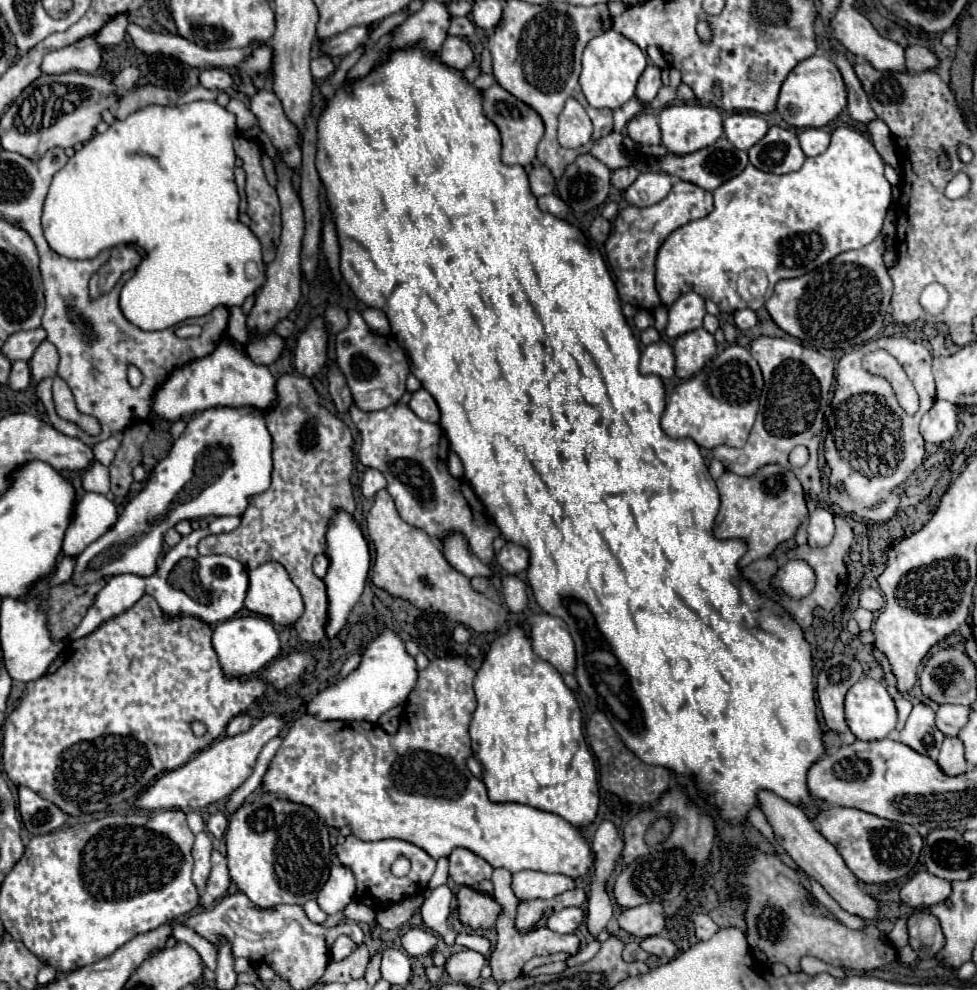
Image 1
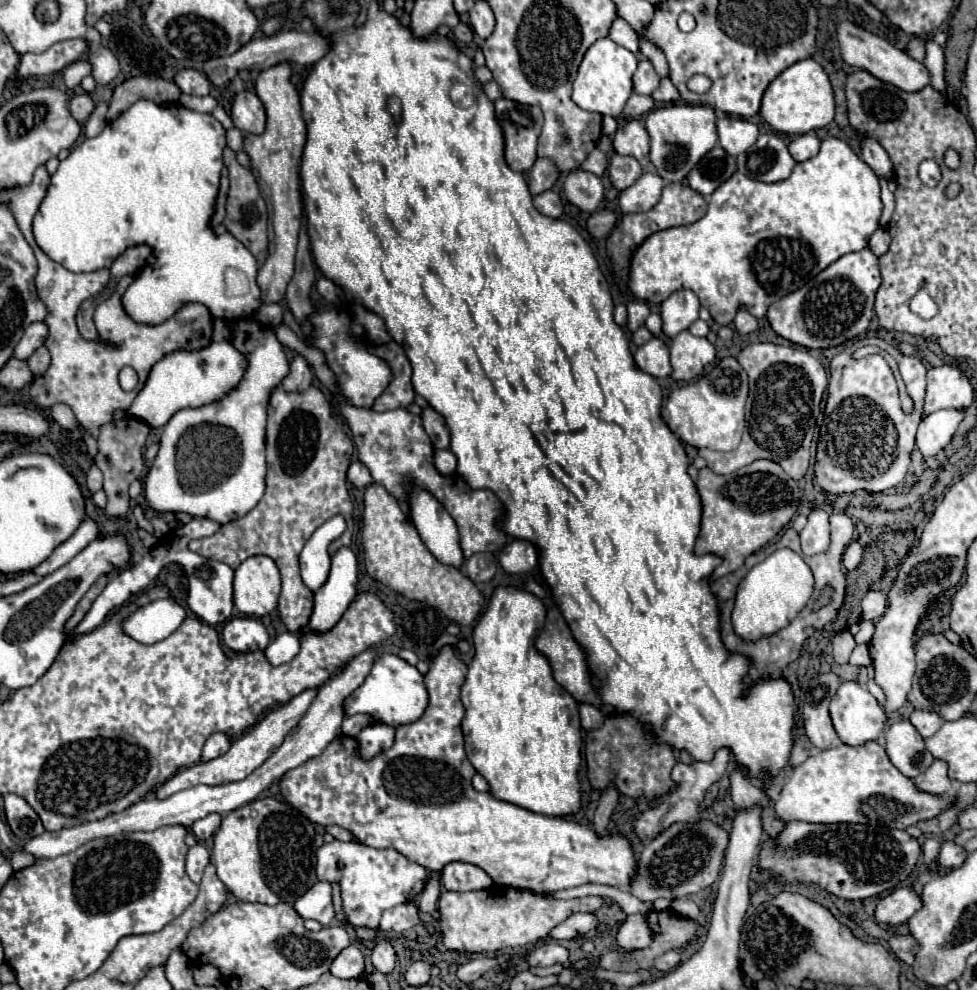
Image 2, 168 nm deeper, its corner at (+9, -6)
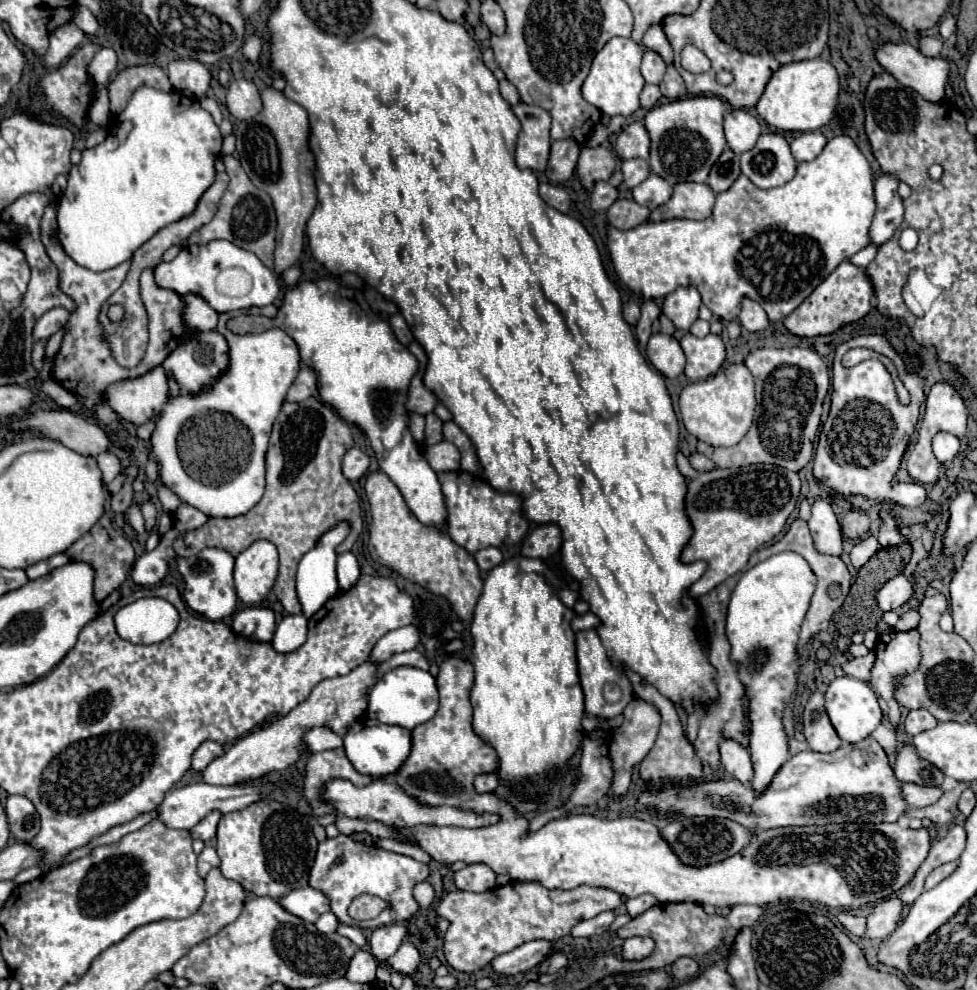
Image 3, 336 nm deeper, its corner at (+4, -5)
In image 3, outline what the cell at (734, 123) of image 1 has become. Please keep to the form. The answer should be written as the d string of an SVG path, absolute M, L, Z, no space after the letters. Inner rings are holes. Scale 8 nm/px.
M733 110L725 114L725 138L735 154L751 150L761 134L761 126L747 110Z

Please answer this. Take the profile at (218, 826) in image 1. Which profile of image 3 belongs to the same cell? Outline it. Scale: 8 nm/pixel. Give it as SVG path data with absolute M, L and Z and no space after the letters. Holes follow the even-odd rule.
M219 812L207 814L197 826L191 828L191 836L193 838L201 838L203 842L213 842L215 832L217 832L217 824L219 824L219 818L221 818Z

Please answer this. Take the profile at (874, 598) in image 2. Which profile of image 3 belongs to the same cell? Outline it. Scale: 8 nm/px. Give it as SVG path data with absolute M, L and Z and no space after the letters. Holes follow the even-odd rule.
M899 574L893 580L885 582L883 588L877 592L877 604L883 612L887 610L897 610L901 608L913 594L913 586L911 586L911 578Z

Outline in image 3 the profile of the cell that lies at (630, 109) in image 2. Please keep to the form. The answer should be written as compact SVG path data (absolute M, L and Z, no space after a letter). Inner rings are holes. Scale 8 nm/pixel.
M647 84L647 86L643 88L643 92L641 92L641 108L649 110L649 108L657 106L659 100L661 100L659 86L651 86L651 84Z

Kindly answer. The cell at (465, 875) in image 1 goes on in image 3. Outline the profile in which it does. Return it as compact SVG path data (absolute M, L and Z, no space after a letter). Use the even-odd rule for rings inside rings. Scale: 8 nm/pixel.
M467 864L463 870L453 874L453 882L459 890L485 892L495 888L497 876L487 864Z

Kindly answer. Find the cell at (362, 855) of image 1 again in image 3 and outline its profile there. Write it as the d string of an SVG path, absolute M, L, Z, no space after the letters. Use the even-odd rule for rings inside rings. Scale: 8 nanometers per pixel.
M339 834L337 838L327 838L325 842L319 844L317 856L315 856L315 864L311 868L311 876L309 876L309 886L325 892L331 900L331 912L349 926L357 926L357 928L379 928L391 922L399 922L399 920L407 920L411 918L417 910L419 904L413 898L413 886L419 882L425 882L429 876L429 866L423 862L417 862L409 856L401 856L395 852L387 852L375 846L367 846L361 842L351 840L345 834ZM361 894L371 894L371 896L379 896L381 900L391 904L391 910L385 908L377 918L371 920L353 920L347 914L347 908L351 904L351 900L355 900Z

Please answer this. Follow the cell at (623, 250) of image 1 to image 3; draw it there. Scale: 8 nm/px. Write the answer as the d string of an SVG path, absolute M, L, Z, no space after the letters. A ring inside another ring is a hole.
M679 182L673 188L671 200L651 212L649 222L663 222L673 218L705 220L711 216L713 202L715 202L715 194L707 184Z

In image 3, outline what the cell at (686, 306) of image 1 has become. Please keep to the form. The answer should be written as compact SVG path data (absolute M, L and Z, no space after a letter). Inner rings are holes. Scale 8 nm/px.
M695 286L677 288L663 302L663 314L675 324L677 330L689 330L691 324L699 318L701 294Z

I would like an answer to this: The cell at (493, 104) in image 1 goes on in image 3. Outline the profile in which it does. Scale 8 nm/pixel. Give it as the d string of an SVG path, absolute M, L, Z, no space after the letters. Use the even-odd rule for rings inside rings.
M515 104L515 116L521 122L521 134L517 140L515 160L519 168L529 168L533 172L543 172L549 158L549 128L551 114L539 106Z

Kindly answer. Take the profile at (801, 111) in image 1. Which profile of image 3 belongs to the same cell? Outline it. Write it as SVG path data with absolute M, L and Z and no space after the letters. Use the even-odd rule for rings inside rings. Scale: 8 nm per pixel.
M813 58L781 66L767 82L767 88L755 108L757 114L777 130L813 132L829 124L837 108L837 96L839 96L839 76L835 68L827 60Z

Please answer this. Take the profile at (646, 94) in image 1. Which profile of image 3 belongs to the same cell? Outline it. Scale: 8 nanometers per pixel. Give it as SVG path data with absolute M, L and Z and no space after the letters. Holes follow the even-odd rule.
M645 50L643 54L643 64L641 64L641 74L647 84L659 84L665 74L665 62L661 56L653 50Z

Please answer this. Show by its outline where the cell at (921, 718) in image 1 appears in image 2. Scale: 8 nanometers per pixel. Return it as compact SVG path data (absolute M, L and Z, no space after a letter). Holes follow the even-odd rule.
M896 721L890 725L886 753L894 767L910 779L924 773L934 761L932 753L924 745L924 739L910 721Z

